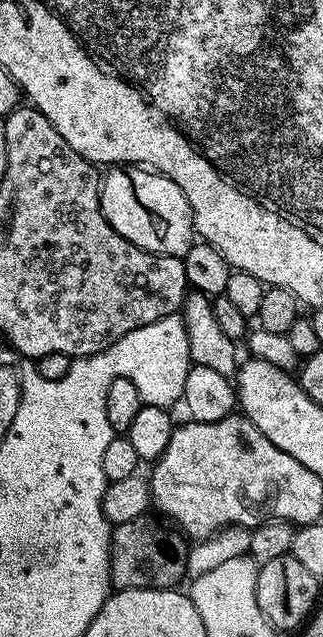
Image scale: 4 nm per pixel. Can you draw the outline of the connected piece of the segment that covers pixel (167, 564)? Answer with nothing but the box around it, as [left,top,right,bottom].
[110,517,189,589]

